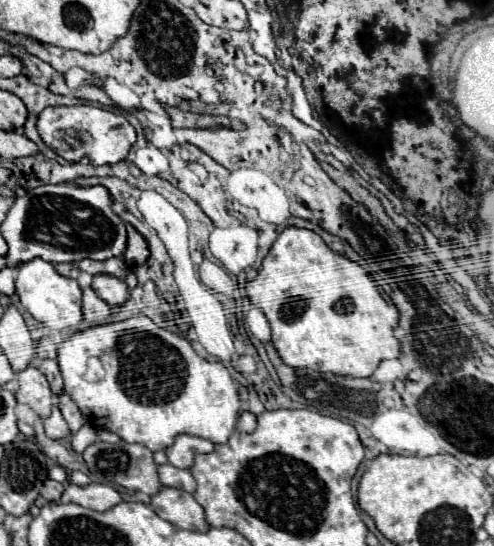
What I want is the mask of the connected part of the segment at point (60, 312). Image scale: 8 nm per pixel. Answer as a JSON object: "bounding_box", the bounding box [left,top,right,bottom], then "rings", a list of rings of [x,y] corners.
{"bounding_box":[16,259,84,329],"rings":[[[32,259],[24,265],[20,265],[20,275],[16,279],[16,293],[20,297],[22,307],[40,323],[44,323],[50,329],[70,329],[84,321],[82,317],[82,291],[76,283],[76,279],[68,279],[56,273],[52,263],[46,263],[42,259]]]}

